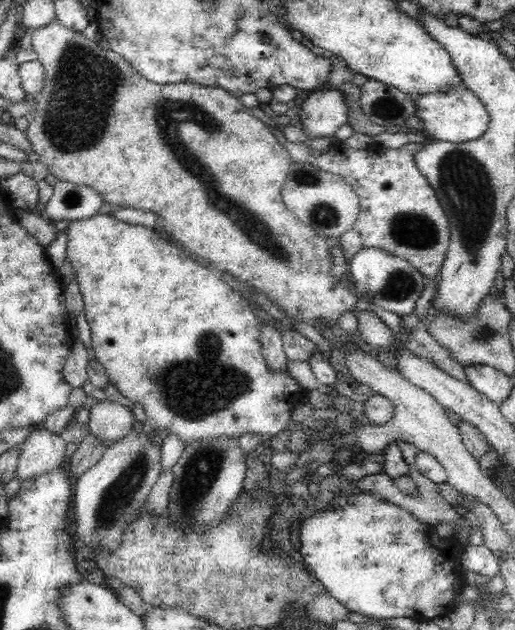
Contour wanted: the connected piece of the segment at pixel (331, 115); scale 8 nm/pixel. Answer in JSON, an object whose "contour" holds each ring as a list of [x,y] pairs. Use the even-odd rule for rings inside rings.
{"contour":[[[336,88],[327,90],[316,89],[312,94],[306,97],[302,107],[302,128],[308,136],[326,137],[331,136],[343,125],[349,124],[348,104],[346,104],[344,92]]]}

